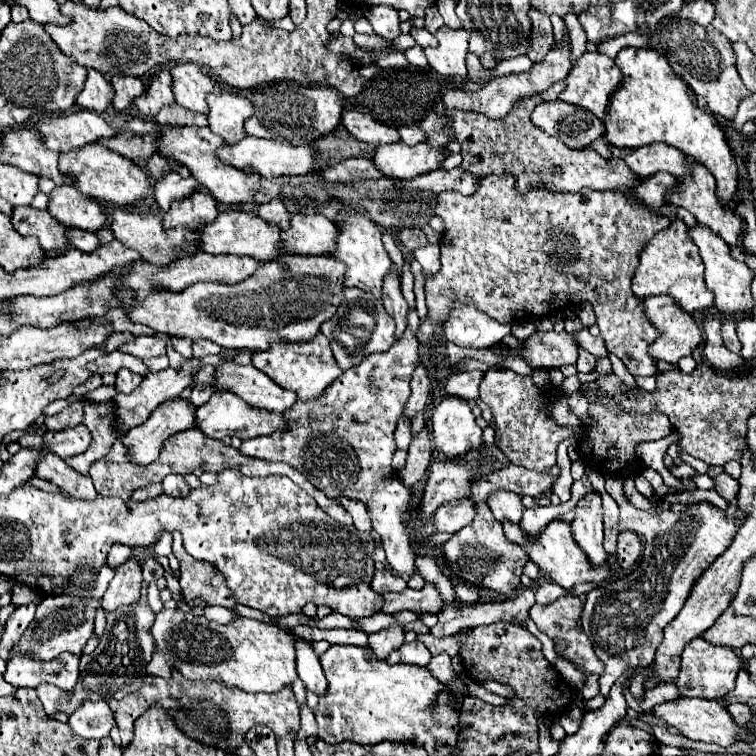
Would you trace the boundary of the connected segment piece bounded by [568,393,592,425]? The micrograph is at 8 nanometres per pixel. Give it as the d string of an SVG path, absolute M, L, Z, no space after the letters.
M579 393L573 394L568 398L568 404L571 411L578 417L582 424L591 424L592 420L588 415L589 404L583 396L581 396Z

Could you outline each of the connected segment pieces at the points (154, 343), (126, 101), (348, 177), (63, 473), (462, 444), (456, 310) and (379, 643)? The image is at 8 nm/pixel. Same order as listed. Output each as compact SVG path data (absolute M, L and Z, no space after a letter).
M137 336L135 340L119 346L119 350L145 360L145 358L155 358L155 356L165 356L165 342L155 336Z
M115 76L111 80L113 88L115 88L115 98L113 98L113 108L117 112L123 112L125 108L129 108L129 104L141 96L145 92L145 84L139 78L133 76Z
M351 158L343 160L335 166L321 170L327 182L359 182L359 180L379 180L383 174L377 170L375 162L365 158Z
M45 454L43 460L39 460L37 478L53 482L61 492L71 494L75 498L95 498L97 496L91 478L71 470L71 466L67 466L55 454Z
M443 398L443 402L433 410L431 422L433 422L433 442L445 458L461 460L467 452L479 450L483 446L483 438L481 438L483 430L475 422L475 416L473 416L469 404L459 402L459 398Z
M455 302L443 326L445 338L461 348L491 348L511 332L511 324L501 324L471 304Z
M391 624L389 628L383 628L369 636L369 648L383 660L403 644L403 634L405 630L401 624Z

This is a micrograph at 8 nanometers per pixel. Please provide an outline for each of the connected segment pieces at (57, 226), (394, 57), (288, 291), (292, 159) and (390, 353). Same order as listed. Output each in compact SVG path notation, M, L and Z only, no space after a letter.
M19 206L13 210L11 222L21 236L37 236L45 252L61 252L69 246L69 240L65 236L67 226L47 214L47 210Z
M393 52L393 54L377 58L375 66L379 66L379 68L403 68L403 66L407 66L407 58L403 52Z
M281 254L275 262L265 262L259 270L253 272L251 278L229 286L229 284L207 284L199 282L189 286L183 294L171 294L169 290L155 290L141 304L135 302L133 294L127 290L119 290L119 298L129 310L133 322L141 322L157 332L165 332L177 338L211 340L223 348L231 350L267 350L271 342L309 342L319 332L319 326L331 320L339 306L343 304L343 278L347 266L333 256L299 256L299 254Z
M247 136L233 146L225 144L223 148L219 148L219 158L223 162L237 166L241 170L247 170L247 172L257 170L265 178L279 178L279 176L297 176L297 174L311 172L315 166L317 152L319 150L315 146L285 146L285 144L273 142L273 140L261 140L261 138Z
M411 328L405 330L403 338L395 342L387 352L381 354L369 354L359 366L343 372L315 402L303 402L297 400L291 410L287 410L287 428L275 430L271 436L257 436L243 440L241 452L251 458L269 460L269 462L285 462L289 466L295 466L315 488L325 492L329 498L347 496L351 500L359 500L367 506L367 512L373 522L373 530L379 532L383 540L383 548L387 552L387 560L401 576L413 576L417 572L415 568L415 548L411 534L407 532L407 510L411 496L407 488L403 486L397 472L391 468L391 458L397 450L393 432L397 418L403 414L403 408L407 404L407 398L411 396L411 374L415 370L415 362L419 360L419 342L411 334Z

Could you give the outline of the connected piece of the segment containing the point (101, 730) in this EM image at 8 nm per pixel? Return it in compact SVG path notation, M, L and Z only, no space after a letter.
M85 700L67 720L71 730L81 738L101 740L109 736L109 730L115 726L113 712L105 700L91 702Z

